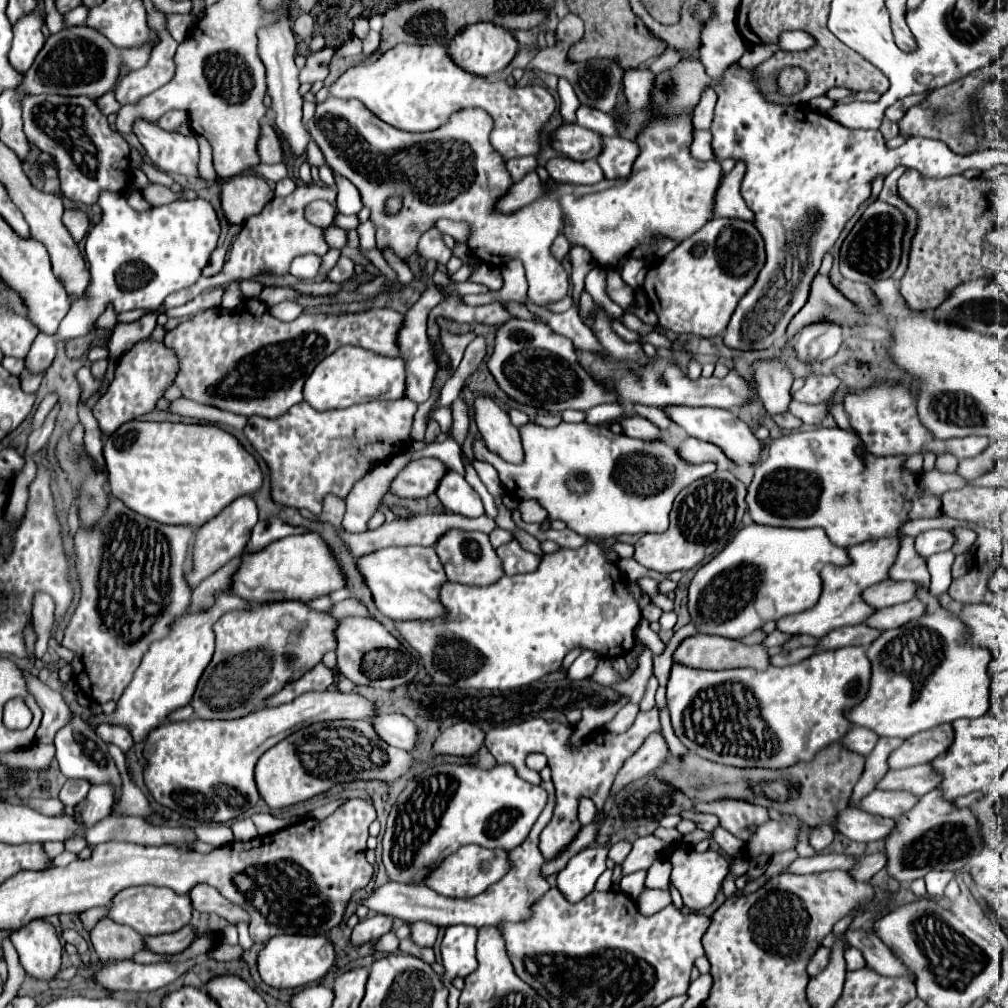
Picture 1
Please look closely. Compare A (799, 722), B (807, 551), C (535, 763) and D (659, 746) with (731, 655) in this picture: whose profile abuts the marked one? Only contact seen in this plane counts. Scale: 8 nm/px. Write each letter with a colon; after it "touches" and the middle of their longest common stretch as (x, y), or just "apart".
A: touches (720, 669)
B: touches (719, 636)
C: apart
D: apart

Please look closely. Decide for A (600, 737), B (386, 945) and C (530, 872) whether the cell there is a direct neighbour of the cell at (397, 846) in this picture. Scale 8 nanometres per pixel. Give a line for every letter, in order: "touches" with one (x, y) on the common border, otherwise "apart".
A: touches (518, 774)
B: apart
C: touches (529, 831)

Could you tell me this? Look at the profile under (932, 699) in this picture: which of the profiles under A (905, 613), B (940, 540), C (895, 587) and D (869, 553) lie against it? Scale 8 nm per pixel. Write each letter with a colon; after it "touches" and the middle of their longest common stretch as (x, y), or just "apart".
A: touches (912, 620)
B: touches (917, 551)
C: touches (908, 580)
D: touches (896, 556)

